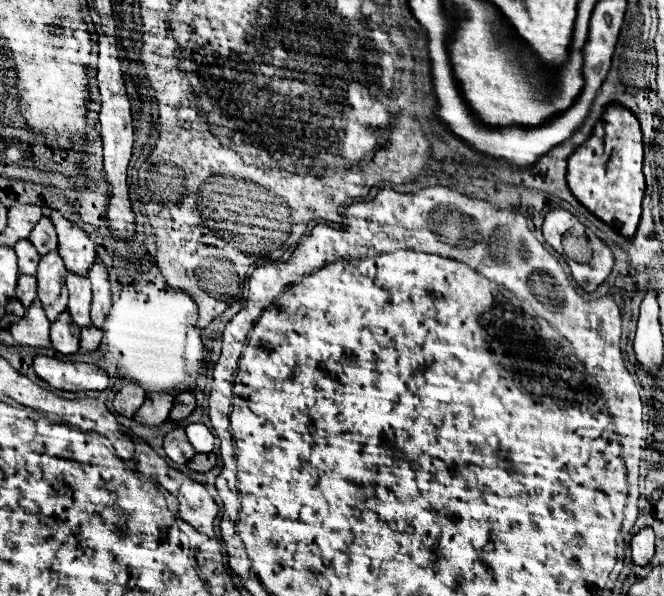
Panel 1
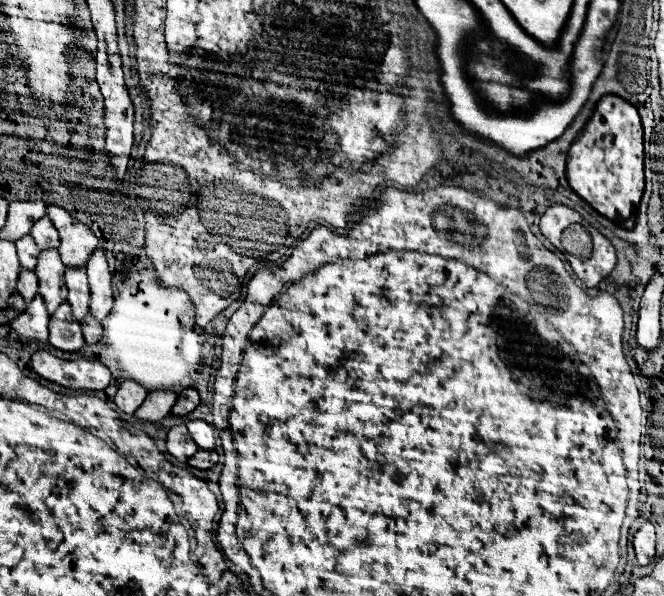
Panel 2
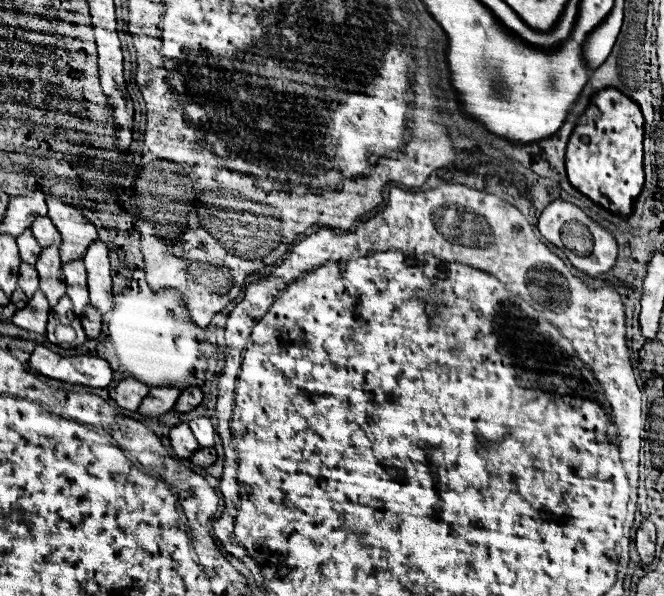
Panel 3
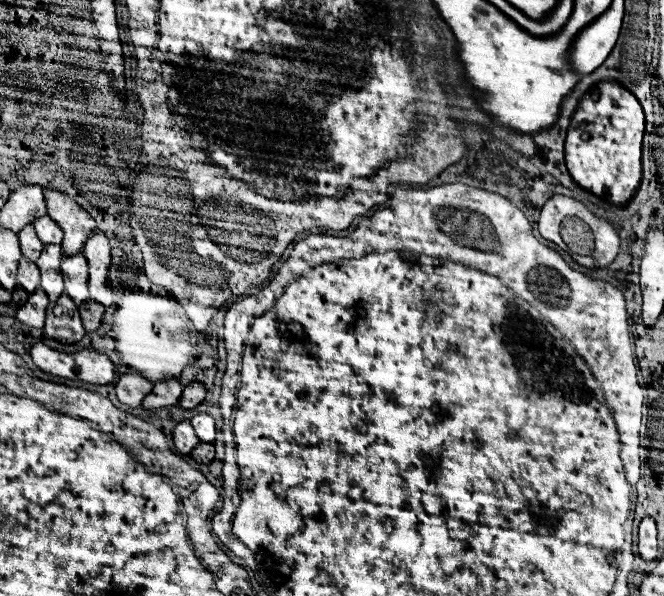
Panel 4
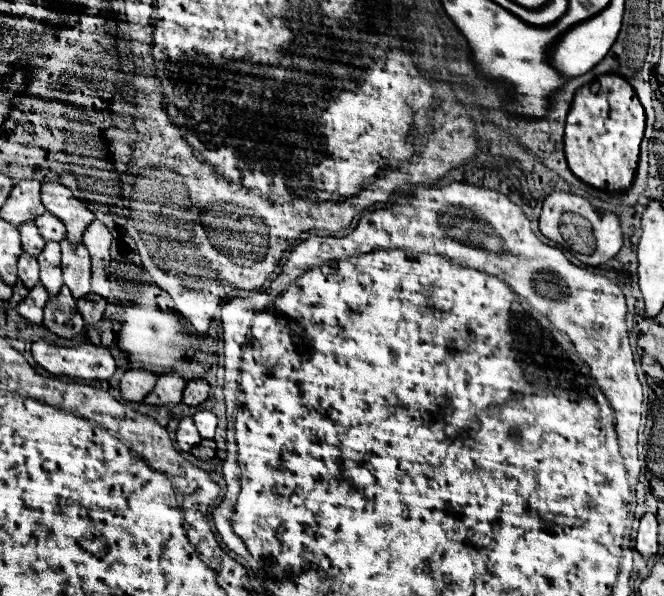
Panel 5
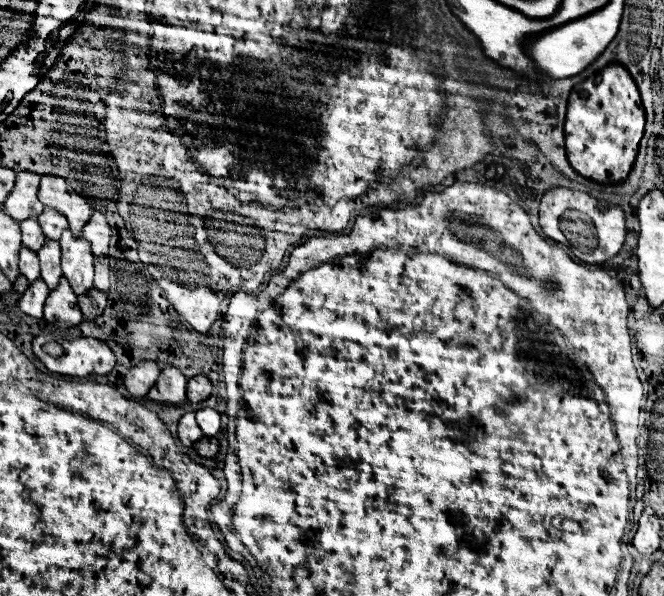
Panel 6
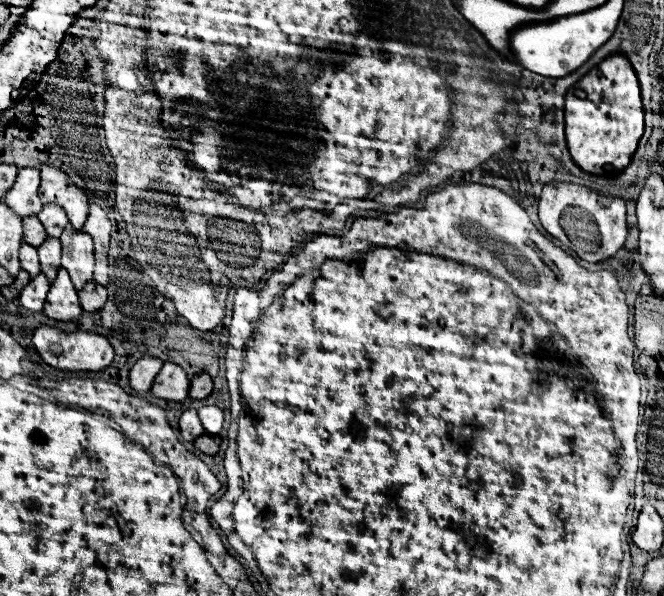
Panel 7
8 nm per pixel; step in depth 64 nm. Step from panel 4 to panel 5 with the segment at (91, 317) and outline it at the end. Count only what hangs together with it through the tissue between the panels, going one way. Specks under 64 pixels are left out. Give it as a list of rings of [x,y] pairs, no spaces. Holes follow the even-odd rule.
[[[86,294],[84,298],[78,300],[78,312],[84,316],[86,324],[96,324],[106,308],[106,298],[98,296],[98,294]]]

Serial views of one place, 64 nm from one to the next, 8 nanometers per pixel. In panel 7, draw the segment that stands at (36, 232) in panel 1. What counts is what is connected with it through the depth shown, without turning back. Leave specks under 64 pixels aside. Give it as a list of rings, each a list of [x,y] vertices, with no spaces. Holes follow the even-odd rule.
[[[44,204],[42,212],[38,212],[38,218],[44,224],[50,238],[60,238],[64,226],[68,224],[68,216],[58,204]]]

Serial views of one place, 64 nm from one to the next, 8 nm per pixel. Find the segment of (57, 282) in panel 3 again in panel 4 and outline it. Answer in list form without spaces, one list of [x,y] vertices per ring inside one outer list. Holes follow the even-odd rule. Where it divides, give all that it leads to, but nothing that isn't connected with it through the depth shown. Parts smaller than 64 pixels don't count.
[[[46,244],[40,258],[36,260],[40,268],[40,288],[48,294],[50,302],[58,300],[58,296],[64,292],[60,258],[62,258],[62,248],[58,244]]]

